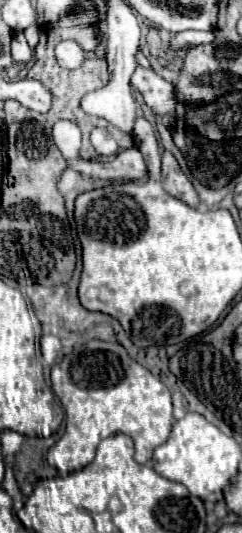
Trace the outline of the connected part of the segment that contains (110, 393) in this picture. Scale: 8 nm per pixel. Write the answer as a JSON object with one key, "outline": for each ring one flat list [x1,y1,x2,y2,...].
{"outline":[[93,339,77,345,51,369,51,385,65,407,65,433,47,453,47,461,57,467,59,475,69,475,89,465,97,445,115,433,133,437,135,459,149,463,155,447,163,445,171,433,173,407,169,389,131,359,119,343]]}

